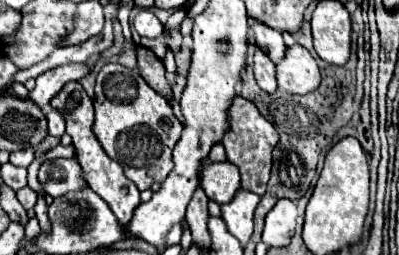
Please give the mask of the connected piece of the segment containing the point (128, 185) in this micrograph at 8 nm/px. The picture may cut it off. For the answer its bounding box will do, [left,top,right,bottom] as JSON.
[51,81,139,223]

